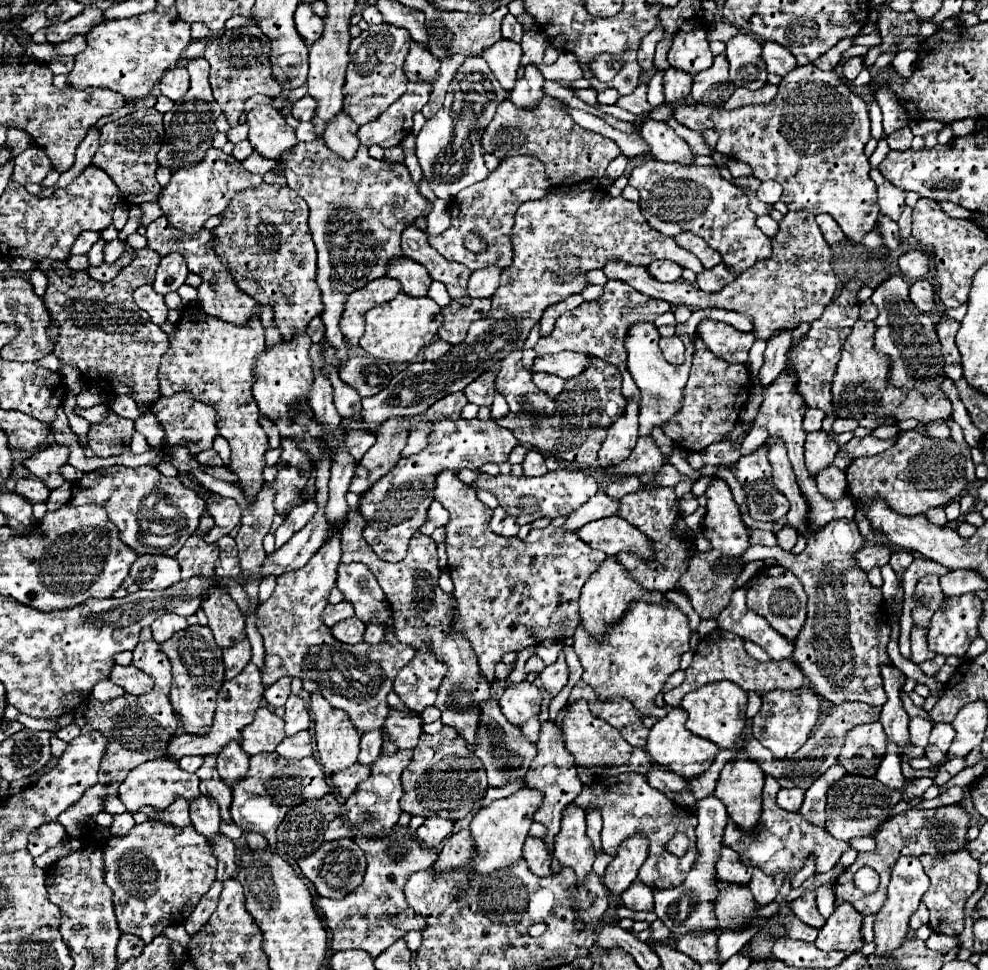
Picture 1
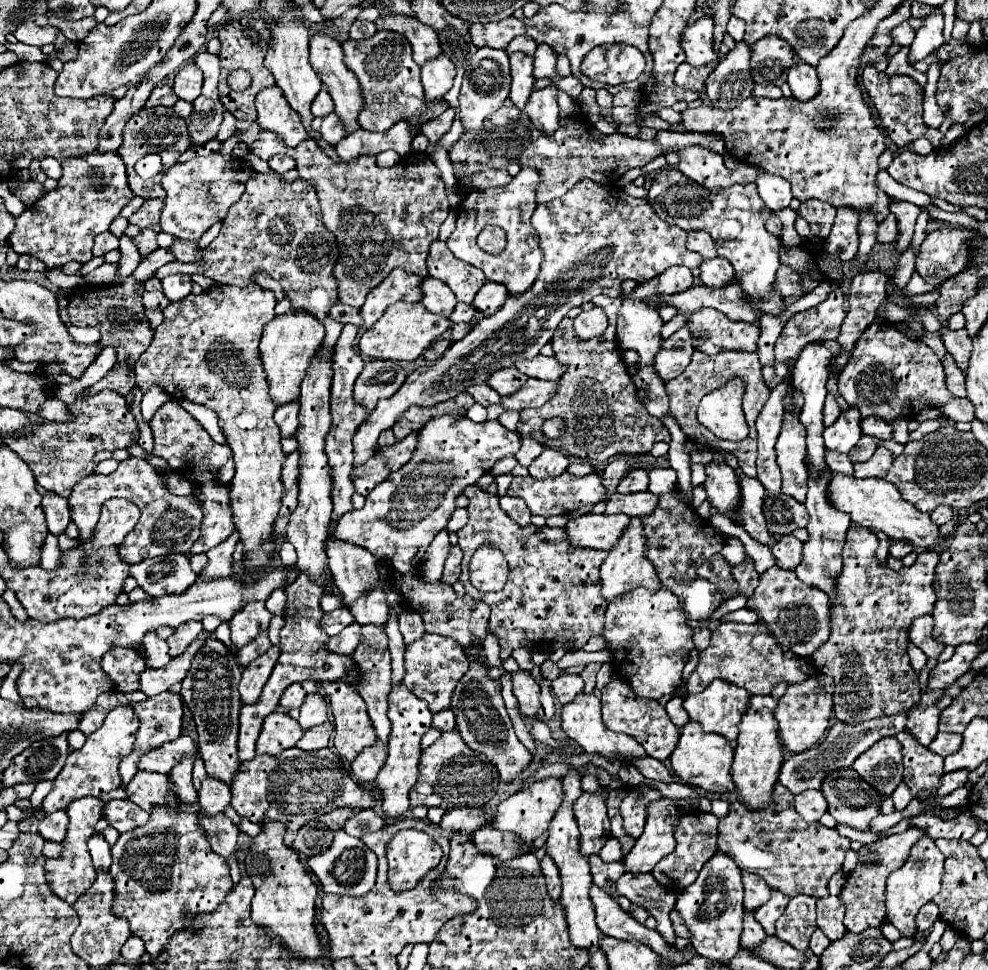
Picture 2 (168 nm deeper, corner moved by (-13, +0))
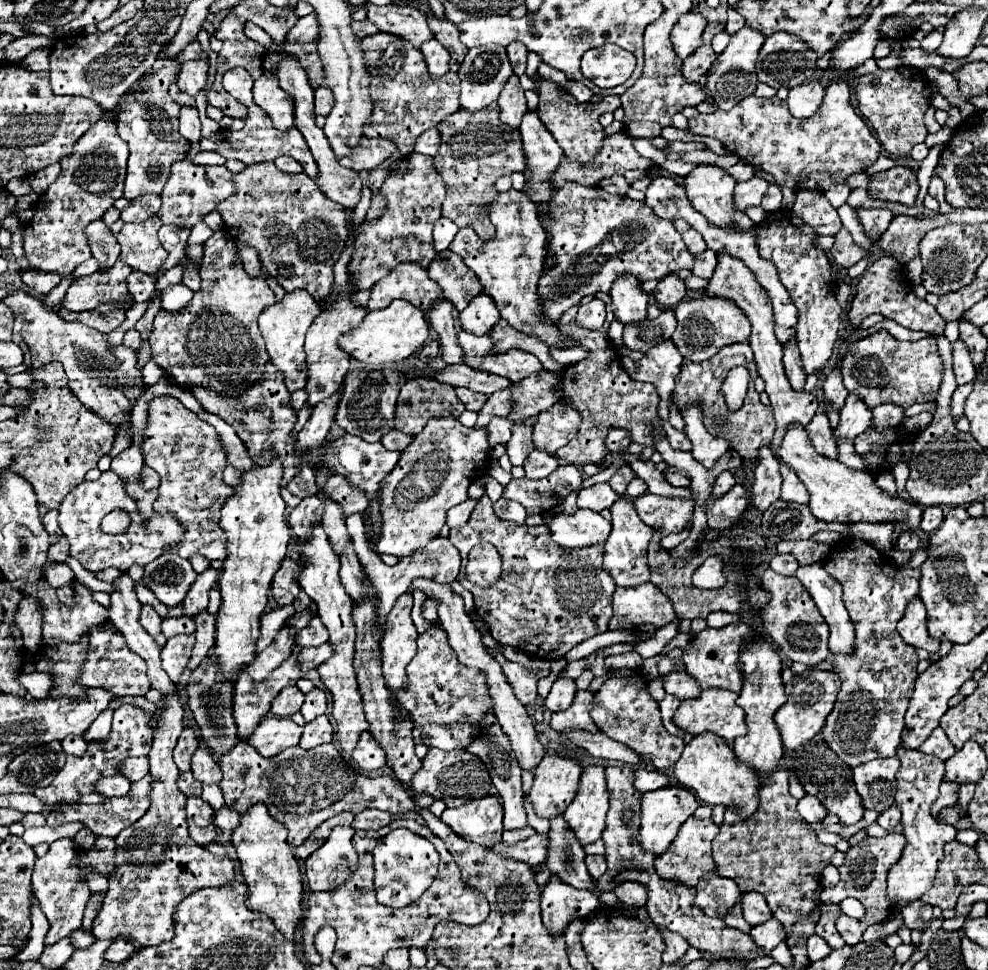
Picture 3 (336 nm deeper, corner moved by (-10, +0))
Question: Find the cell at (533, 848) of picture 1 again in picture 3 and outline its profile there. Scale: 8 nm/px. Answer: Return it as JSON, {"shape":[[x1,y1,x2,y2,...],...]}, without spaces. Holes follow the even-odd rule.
{"shape":[[550,877,542,889,542,921,554,935,564,933,570,919,586,917,598,907,596,893,574,889,558,877]]}

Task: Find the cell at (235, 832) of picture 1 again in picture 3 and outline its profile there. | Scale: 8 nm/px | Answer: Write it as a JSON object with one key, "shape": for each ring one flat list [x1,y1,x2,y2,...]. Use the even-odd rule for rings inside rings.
{"shape":[[203,785,201,798,206,801,214,810,219,810,225,806,223,794,217,785]]}

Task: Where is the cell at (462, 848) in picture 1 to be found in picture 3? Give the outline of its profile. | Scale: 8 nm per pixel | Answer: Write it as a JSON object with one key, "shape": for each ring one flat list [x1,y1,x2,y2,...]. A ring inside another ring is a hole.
{"shape":[[534,835,530,839,510,843,510,845,500,841,492,849,494,849,494,853,500,853,502,857,514,857,516,861,524,861,524,863,536,867,538,863,542,863,546,859,546,847,548,847,548,839]]}

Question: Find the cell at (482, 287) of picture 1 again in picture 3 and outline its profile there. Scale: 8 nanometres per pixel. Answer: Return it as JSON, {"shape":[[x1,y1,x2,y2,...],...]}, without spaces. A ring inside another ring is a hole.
{"shape":[[484,293,474,297,474,301,470,301,470,305,460,313,462,329,474,335,486,335,498,323,498,319,500,319,498,307]]}

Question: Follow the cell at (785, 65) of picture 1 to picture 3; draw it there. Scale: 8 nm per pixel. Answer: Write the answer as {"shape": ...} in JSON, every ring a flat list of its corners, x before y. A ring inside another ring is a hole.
{"shape":[[804,81,802,85,796,85,788,93,788,109,794,117,812,117,824,97,824,87,820,81]]}

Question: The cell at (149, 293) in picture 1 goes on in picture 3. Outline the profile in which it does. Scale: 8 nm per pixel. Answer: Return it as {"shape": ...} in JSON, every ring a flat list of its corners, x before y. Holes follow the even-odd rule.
{"shape":[[132,271,130,277,128,277,128,291,134,295,134,301,136,303,146,303,152,293,156,289,156,279,146,275,146,273,138,273,138,271]]}

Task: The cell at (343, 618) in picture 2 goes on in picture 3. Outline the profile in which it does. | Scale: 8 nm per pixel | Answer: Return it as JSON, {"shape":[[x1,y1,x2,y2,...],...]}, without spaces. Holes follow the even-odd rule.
{"shape":[[314,615,312,621,304,629,300,629,296,635,296,643,300,647,318,647,326,641,328,641,328,633,318,615]]}

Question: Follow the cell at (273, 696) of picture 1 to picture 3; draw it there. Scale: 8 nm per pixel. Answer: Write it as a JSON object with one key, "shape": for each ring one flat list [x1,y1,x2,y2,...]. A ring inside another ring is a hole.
{"shape":[[286,687,274,701,272,701,272,713,278,717,290,717,296,711,300,711,304,703,304,693,298,687]]}

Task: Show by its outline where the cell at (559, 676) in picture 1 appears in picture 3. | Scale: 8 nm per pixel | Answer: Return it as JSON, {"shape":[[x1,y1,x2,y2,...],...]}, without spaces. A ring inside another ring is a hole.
{"shape":[[556,679,548,697,546,697,546,707,550,711,564,711,568,705,572,705,574,695,576,695,576,683,572,679]]}

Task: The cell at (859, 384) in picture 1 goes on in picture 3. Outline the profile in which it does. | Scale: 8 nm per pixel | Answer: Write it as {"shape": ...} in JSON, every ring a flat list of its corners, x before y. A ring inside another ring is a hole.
{"shape":[[886,329,872,333,850,345,842,361,842,379,848,393,860,395,866,407,874,409,882,403,910,407,912,403,934,401,942,383,942,359,938,355,936,339,898,341]]}

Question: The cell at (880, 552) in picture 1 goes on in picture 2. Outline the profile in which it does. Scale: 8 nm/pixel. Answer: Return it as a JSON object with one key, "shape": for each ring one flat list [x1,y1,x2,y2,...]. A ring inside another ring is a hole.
{"shape":[[893,541,891,543,891,549,889,549,889,553,893,555,893,557,897,557,897,559,903,559,905,555,909,555,913,551,913,545,911,543,905,543,905,541]]}

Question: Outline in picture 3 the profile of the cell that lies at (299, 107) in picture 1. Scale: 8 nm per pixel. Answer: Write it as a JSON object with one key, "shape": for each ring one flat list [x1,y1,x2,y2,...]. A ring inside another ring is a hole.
{"shape":[[328,87,316,89,316,115,328,115,334,107,334,97]]}

